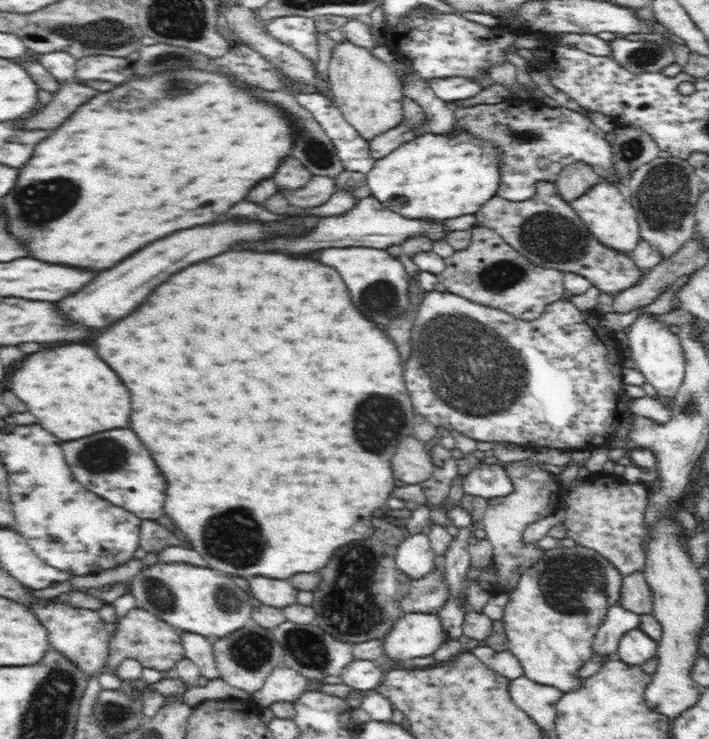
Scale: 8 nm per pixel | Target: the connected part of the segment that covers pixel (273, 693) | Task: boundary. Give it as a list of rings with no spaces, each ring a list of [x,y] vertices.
[[[276,666],[264,680],[262,688],[252,692],[250,698],[254,705],[268,707],[274,702],[294,702],[298,694],[308,691],[310,680],[292,668]]]

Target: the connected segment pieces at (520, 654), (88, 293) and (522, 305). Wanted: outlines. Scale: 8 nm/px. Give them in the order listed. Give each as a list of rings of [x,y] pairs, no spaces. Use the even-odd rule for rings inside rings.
[[[581,544],[573,547],[558,545],[544,551],[544,558],[522,572],[521,579],[511,592],[501,618],[508,650],[516,656],[527,679],[540,686],[556,687],[562,694],[576,691],[583,682],[576,676],[578,668],[593,655],[593,640],[606,618],[607,610],[619,600],[623,574],[601,554]]]
[[[306,208],[306,214],[294,214],[284,216],[280,222],[262,224],[258,220],[224,220],[218,224],[206,224],[206,228],[188,228],[186,232],[176,232],[174,236],[168,236],[166,240],[158,240],[154,244],[148,244],[142,252],[136,252],[134,256],[128,256],[118,264],[116,268],[104,270],[94,284],[86,284],[78,296],[65,296],[66,300],[60,300],[56,304],[62,304],[62,312],[70,316],[72,320],[78,320],[78,324],[86,324],[86,328],[98,330],[106,328],[108,324],[114,324],[116,320],[128,316],[134,312],[150,292],[166,282],[174,272],[180,272],[182,268],[196,264],[200,260],[218,256],[222,252],[228,252],[238,244],[238,240],[262,240],[262,236],[270,236],[270,232],[306,232],[306,228],[314,228],[323,217],[315,214],[315,208]]]
[[[491,228],[470,229],[470,244],[444,258],[444,270],[436,274],[445,290],[487,307],[499,308],[519,320],[537,320],[548,304],[560,301],[565,293],[563,273],[538,267],[514,250]]]

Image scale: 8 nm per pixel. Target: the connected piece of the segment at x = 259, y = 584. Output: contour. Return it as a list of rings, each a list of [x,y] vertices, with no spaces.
[[[257,575],[256,578],[248,578],[248,583],[251,595],[258,603],[284,608],[297,602],[298,589],[288,579],[268,579]]]

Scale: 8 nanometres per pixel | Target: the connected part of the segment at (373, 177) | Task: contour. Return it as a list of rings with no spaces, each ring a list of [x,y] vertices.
[[[456,126],[450,132],[418,133],[410,142],[394,148],[390,154],[375,161],[374,168],[365,173],[370,192],[395,213],[409,219],[446,220],[462,214],[478,212],[493,196],[497,195],[501,181],[501,150],[492,142],[484,142]]]

